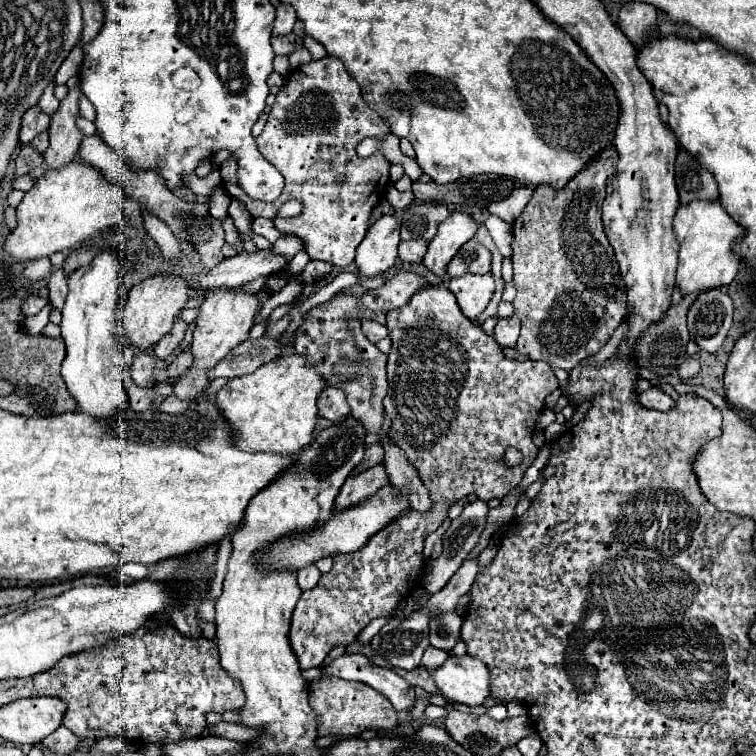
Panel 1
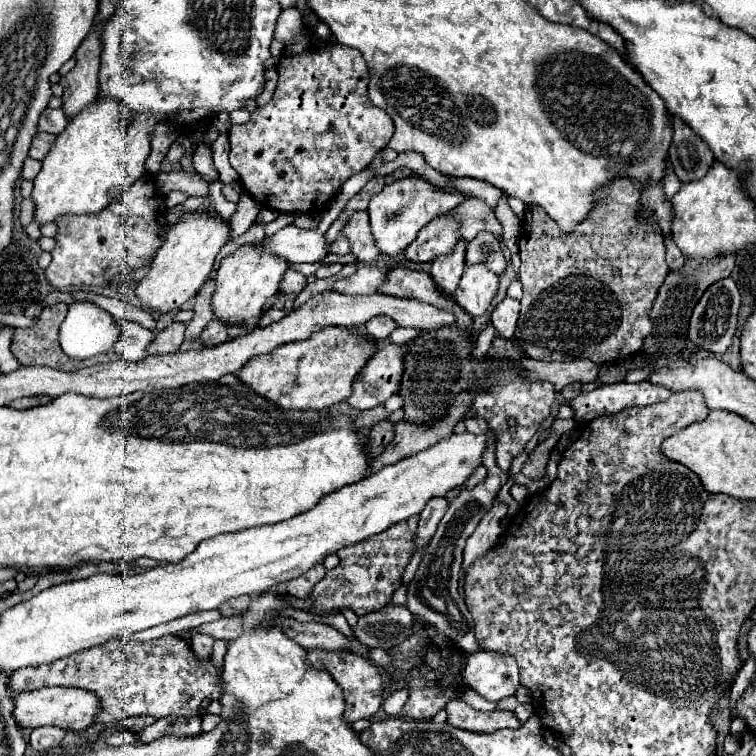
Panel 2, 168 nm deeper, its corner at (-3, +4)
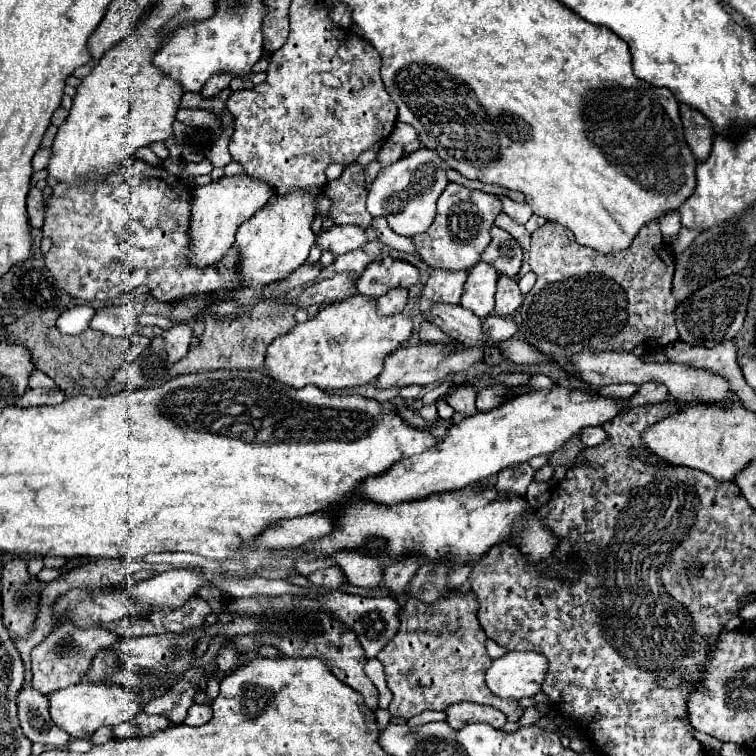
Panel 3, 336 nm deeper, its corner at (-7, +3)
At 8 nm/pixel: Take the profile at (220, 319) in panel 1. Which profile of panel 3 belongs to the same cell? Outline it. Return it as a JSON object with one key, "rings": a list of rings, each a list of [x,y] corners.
{"rings":[[[306,193],[278,195],[278,201],[272,207],[262,207],[258,213],[244,221],[236,233],[234,249],[238,251],[238,275],[240,287],[270,285],[286,279],[294,273],[308,257],[310,247],[314,245],[314,233],[310,229],[312,219],[316,217],[314,197]]]}

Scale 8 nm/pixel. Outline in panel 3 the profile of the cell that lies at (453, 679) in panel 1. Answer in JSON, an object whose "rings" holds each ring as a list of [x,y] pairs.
{"rings":[[[510,651],[492,661],[486,669],[486,683],[496,697],[534,697],[540,691],[546,667],[548,665],[540,653]]]}

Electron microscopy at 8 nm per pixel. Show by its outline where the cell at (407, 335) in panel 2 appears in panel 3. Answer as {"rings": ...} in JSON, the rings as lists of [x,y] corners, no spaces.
{"rings":[[[426,321],[420,323],[418,337],[420,337],[420,341],[432,341],[434,343],[450,343],[450,341],[455,341],[444,332],[440,331],[436,325],[426,323]]]}

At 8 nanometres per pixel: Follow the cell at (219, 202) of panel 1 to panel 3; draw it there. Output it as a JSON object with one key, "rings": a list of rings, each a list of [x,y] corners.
{"rings":[[[214,75],[214,77],[204,85],[204,89],[202,89],[200,93],[202,93],[204,99],[212,99],[212,97],[216,97],[220,91],[228,89],[228,87],[230,87],[230,81],[232,81],[232,75]]]}

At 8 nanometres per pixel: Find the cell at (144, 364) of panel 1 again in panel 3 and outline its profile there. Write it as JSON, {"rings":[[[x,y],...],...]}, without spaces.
{"rings":[[[134,303],[100,309],[96,313],[96,319],[92,319],[92,329],[112,337],[130,337],[138,331],[136,317],[138,313]]]}

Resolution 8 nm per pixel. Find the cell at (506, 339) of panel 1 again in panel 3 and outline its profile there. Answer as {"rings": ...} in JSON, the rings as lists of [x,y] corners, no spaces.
{"rings":[[[500,275],[494,313],[500,317],[514,317],[514,313],[520,309],[520,305],[522,305],[522,293],[520,293],[516,281]]]}

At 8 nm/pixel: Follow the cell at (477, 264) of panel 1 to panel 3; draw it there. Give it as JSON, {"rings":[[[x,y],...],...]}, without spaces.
{"rings":[[[492,227],[490,235],[492,241],[482,251],[482,259],[490,263],[498,273],[506,277],[514,277],[522,265],[522,257],[524,257],[522,247],[514,237],[510,237],[506,231],[498,227]]]}

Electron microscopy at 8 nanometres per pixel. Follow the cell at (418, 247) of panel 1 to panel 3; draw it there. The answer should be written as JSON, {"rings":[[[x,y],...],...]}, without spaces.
{"rings":[[[448,183],[448,187],[438,199],[438,213],[436,213],[432,227],[420,237],[412,239],[416,247],[416,255],[432,269],[454,269],[456,271],[456,269],[474,267],[480,261],[480,253],[488,245],[488,239],[490,239],[488,231],[494,223],[496,213],[500,211],[502,211],[500,201],[494,195]]]}

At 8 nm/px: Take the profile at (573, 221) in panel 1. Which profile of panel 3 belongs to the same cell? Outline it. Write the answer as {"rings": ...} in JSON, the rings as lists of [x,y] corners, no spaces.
{"rings":[[[548,221],[540,229],[532,233],[532,247],[528,251],[530,271],[536,273],[536,283],[524,297],[520,307],[520,335],[540,353],[548,355],[560,369],[576,379],[576,367],[572,365],[572,357],[580,351],[600,353],[600,351],[616,351],[616,353],[634,353],[642,357],[652,349],[664,349],[670,343],[678,341],[676,331],[676,301],[672,297],[672,275],[674,275],[674,257],[666,251],[668,245],[660,233],[660,221],[646,223],[638,235],[634,237],[628,249],[608,254],[600,253],[592,248],[578,245],[573,233],[561,224]]]}

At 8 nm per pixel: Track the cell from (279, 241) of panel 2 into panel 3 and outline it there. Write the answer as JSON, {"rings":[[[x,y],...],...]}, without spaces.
{"rings":[[[332,225],[326,231],[316,233],[316,241],[314,245],[324,253],[330,251],[334,255],[344,255],[348,251],[354,249],[362,249],[366,243],[364,237],[364,229],[362,227],[354,227],[354,225]]]}

